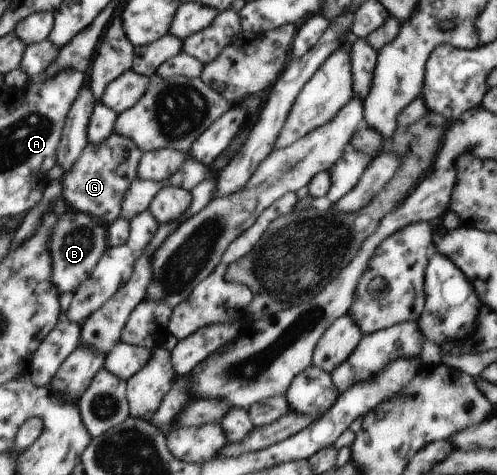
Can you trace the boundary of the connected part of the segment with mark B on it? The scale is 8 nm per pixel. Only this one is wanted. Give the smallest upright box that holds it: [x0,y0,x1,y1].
[48,208,108,296]

